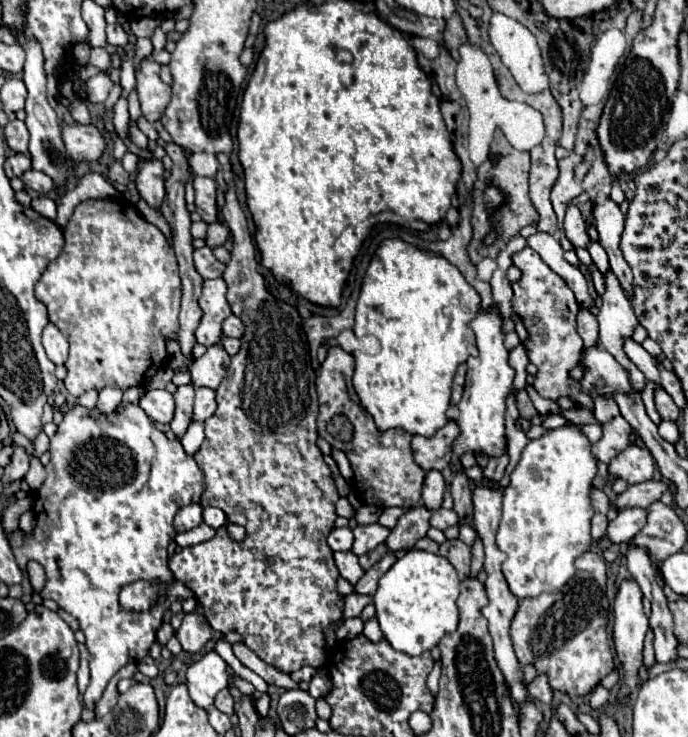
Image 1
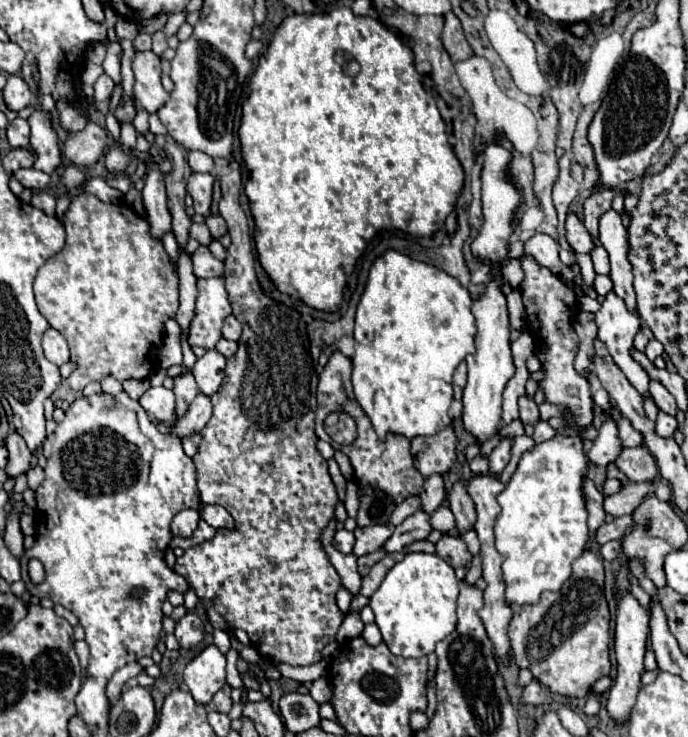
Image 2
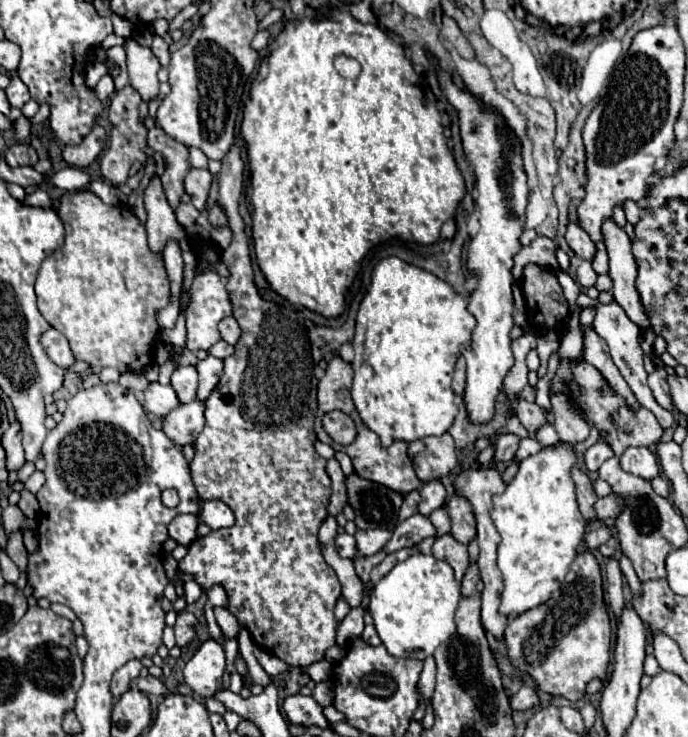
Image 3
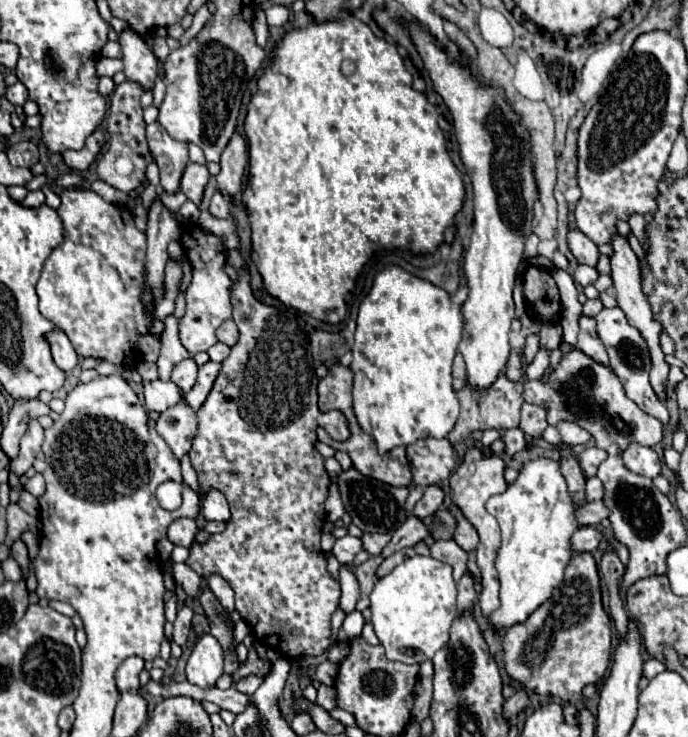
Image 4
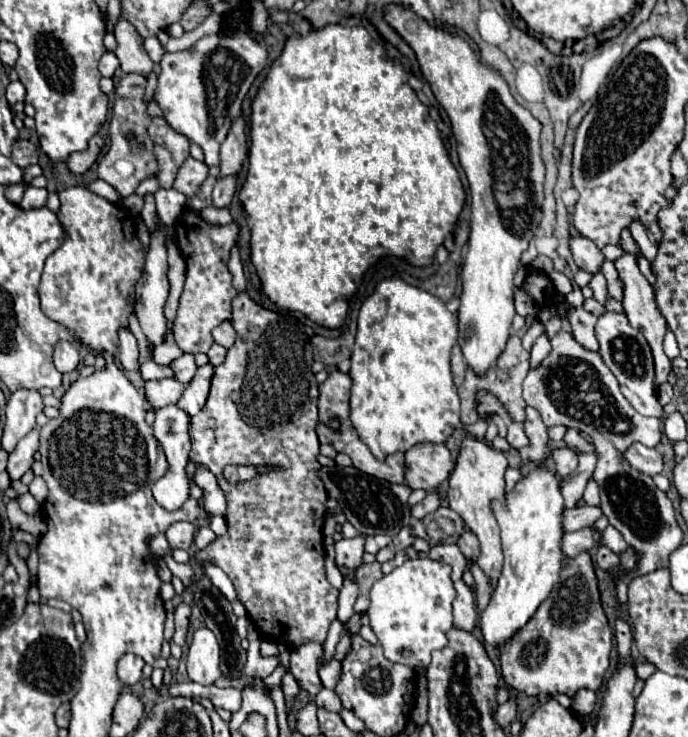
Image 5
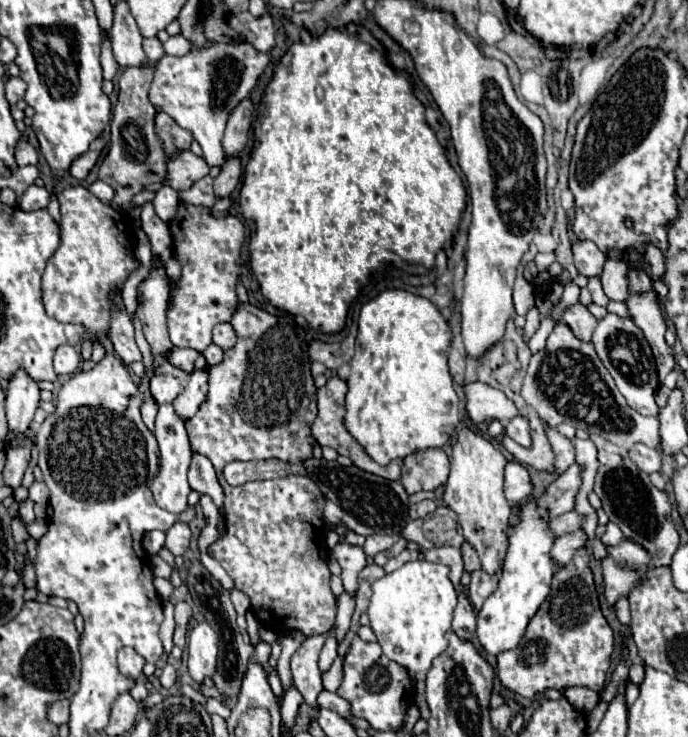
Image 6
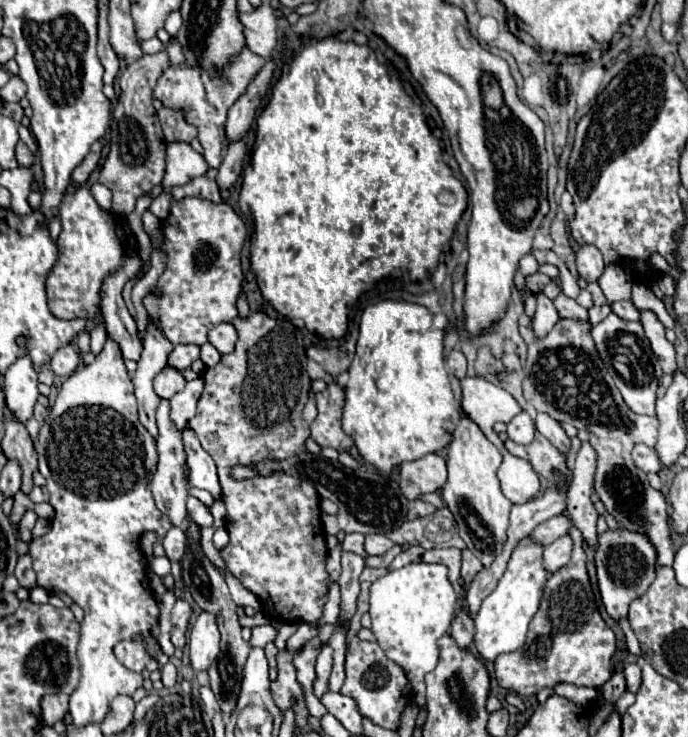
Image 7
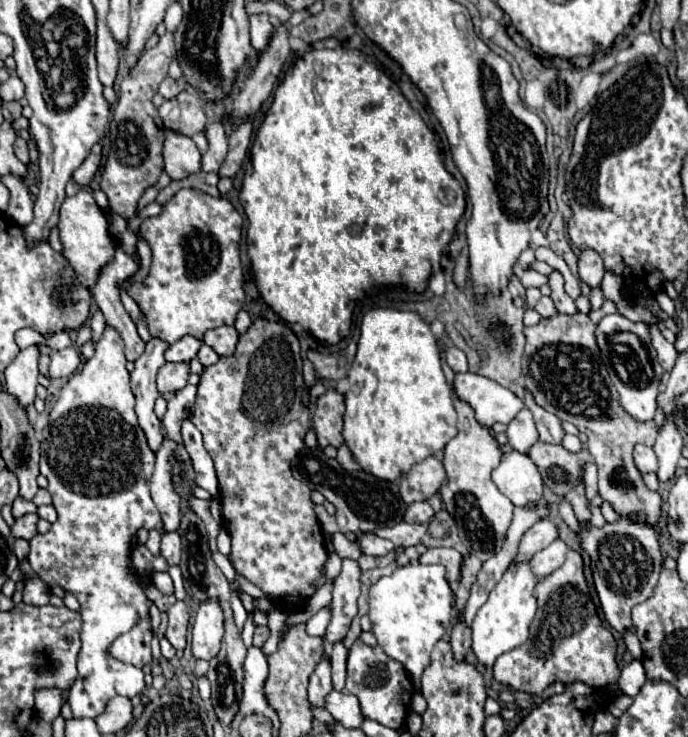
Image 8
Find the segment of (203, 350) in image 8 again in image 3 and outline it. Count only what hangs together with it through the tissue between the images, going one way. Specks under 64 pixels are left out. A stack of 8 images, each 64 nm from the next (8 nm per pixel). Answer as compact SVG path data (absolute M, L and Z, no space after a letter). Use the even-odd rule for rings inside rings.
M220 340L218 344L214 344L210 350L208 350L212 356L218 356L218 358L228 358L228 356L232 356L234 354L234 346L232 344L226 344L224 340Z

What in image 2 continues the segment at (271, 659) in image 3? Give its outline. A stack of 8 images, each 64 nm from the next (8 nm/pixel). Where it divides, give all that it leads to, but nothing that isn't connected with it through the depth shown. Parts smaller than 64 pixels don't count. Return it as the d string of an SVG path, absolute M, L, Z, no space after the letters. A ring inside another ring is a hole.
M318 662L318 664L310 664L310 666L300 666L300 668L294 668L294 666L286 666L286 664L278 664L278 670L282 672L284 678L290 678L290 680L296 680L300 684L308 684L308 682L314 682L318 676L322 676L326 672L326 662Z

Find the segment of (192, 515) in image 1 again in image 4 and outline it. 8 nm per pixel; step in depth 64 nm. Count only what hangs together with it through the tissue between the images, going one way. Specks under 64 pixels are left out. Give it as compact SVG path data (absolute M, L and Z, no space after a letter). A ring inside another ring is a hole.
M178 518L170 524L168 528L168 540L176 546L184 546L184 548L190 548L194 538L198 534L198 526L192 518Z

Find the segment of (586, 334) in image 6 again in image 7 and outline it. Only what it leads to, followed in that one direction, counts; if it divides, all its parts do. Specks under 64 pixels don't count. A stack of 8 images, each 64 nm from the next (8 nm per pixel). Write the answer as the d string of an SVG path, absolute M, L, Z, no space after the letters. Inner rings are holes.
M560 294L556 300L554 300L554 306L558 310L558 314L562 318L574 318L574 320L584 320L588 322L588 310L582 308L576 300L570 300L566 298L564 294Z

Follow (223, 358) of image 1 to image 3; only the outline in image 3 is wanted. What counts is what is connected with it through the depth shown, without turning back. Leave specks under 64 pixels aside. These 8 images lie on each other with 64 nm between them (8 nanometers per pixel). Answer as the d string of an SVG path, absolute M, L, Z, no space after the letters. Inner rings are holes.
M206 356L204 360L200 360L196 364L196 370L198 370L198 400L206 400L214 388L218 386L218 380L222 376L222 360L216 358L216 356Z

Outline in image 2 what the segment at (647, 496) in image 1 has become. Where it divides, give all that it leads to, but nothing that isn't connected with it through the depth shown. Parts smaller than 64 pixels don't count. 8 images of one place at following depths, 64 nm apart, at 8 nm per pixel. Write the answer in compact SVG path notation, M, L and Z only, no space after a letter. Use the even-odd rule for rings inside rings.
M644 482L644 484L626 484L618 494L614 496L606 496L604 500L604 508L606 508L606 514L612 514L612 516L624 516L624 514L630 514L634 512L646 496L654 494L656 486L654 482Z

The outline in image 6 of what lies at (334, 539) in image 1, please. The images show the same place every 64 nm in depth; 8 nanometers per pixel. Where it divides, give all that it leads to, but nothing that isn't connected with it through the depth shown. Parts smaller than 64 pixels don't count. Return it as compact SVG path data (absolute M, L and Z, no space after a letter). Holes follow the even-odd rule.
M338 542L334 546L334 558L342 566L342 580L344 580L344 590L354 594L358 590L358 572L366 566L366 554L362 546L354 546L348 542Z

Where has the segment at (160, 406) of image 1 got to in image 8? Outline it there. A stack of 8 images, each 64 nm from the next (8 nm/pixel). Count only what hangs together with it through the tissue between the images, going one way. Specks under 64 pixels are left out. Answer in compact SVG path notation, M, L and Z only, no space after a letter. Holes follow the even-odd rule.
M166 362L160 370L158 370L158 392L166 394L166 392L178 392L188 384L188 364L172 364Z

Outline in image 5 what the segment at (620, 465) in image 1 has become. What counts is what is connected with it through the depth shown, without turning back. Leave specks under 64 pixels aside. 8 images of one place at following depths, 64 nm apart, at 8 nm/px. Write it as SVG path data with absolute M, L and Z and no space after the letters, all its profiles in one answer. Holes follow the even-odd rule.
M634 442L624 452L624 458L630 462L632 468L636 468L642 474L654 476L654 474L662 472L662 456L654 448L648 448L648 446L640 444L640 442Z

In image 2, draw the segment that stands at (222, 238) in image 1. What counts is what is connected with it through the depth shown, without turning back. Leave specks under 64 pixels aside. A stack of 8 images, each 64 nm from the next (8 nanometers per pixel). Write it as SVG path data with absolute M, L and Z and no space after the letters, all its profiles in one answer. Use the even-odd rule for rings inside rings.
M212 214L210 218L206 218L206 224L208 224L208 230L210 230L210 234L212 234L214 240L222 238L222 236L228 232L226 222L224 222L222 216L218 216L218 214Z

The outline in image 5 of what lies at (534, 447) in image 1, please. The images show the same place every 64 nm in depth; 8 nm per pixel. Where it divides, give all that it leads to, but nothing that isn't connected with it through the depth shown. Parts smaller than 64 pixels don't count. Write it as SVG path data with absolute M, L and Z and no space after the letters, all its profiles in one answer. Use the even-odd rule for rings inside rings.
M540 464L538 468L534 468L526 476L522 476L522 480L514 486L514 490L506 492L504 502L494 500L490 504L490 508L500 524L500 530L502 530L504 564L502 564L498 586L490 598L490 604L480 614L480 626L482 626L484 642L488 642L492 646L502 646L502 644L506 644L506 640L510 640L510 636L514 636L514 632L518 628L522 628L530 620L530 616L538 610L538 606L550 596L552 586L560 580L560 570L562 570L562 562L564 562L562 520L564 520L564 510L566 510L564 498L560 492L560 478L556 474L552 474L544 464Z

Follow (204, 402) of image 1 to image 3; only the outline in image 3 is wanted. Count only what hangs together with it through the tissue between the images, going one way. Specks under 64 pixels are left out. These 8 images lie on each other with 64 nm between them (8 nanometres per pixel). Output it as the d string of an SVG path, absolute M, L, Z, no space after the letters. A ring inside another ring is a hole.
M194 400L190 404L180 404L178 408L174 408L174 412L170 412L166 420L162 420L166 436L172 438L180 448L184 444L192 444L204 428L204 410L206 404L202 400Z

